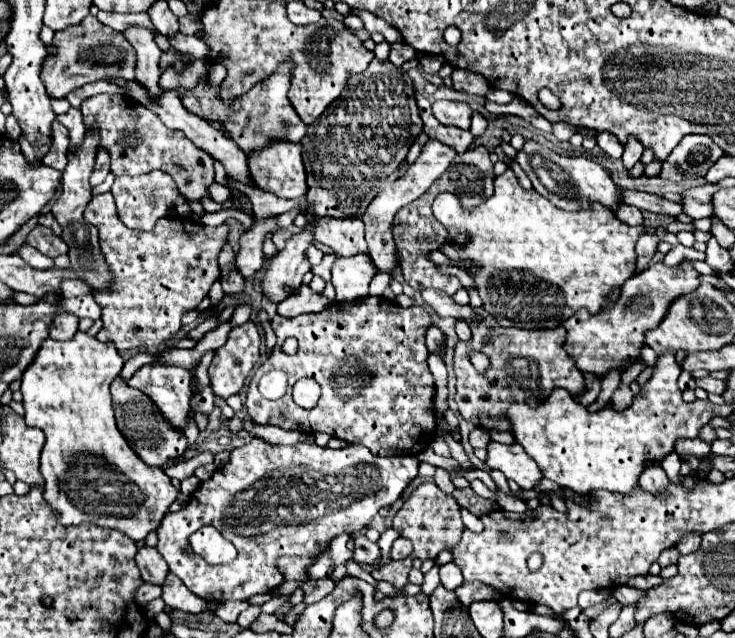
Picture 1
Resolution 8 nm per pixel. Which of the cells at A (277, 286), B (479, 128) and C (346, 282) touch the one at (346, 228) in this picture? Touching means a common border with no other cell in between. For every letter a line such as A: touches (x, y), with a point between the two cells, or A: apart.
A: touches (310, 232)
B: apart
C: touches (352, 255)

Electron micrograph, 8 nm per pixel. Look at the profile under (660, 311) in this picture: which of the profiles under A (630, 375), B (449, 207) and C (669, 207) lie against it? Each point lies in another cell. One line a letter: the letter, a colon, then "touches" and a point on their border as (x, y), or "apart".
A: touches (631, 365)
B: touches (606, 303)
C: apart

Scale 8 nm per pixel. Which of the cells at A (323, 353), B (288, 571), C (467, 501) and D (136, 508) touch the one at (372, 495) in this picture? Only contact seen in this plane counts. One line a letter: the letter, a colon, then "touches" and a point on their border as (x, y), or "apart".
A: touches (379, 455)
B: touches (290, 554)
C: apart
D: touches (161, 520)

